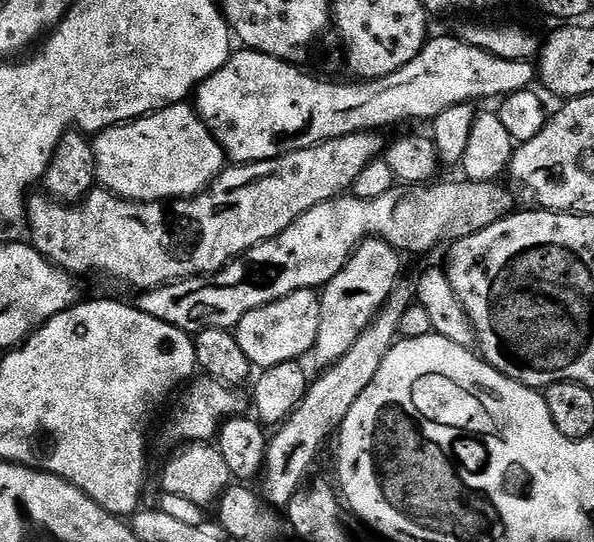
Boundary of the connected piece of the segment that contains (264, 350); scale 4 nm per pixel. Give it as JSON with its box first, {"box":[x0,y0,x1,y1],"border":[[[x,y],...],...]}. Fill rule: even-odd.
{"box":[234,289,319,371],"border":[[[299,289],[282,299],[278,299],[274,303],[263,305],[247,313],[234,330],[242,355],[246,357],[251,365],[260,371],[270,367],[278,367],[278,363],[299,361],[300,357],[306,354],[306,351],[314,347],[315,339],[318,337],[319,301],[319,296],[313,290]]]}

